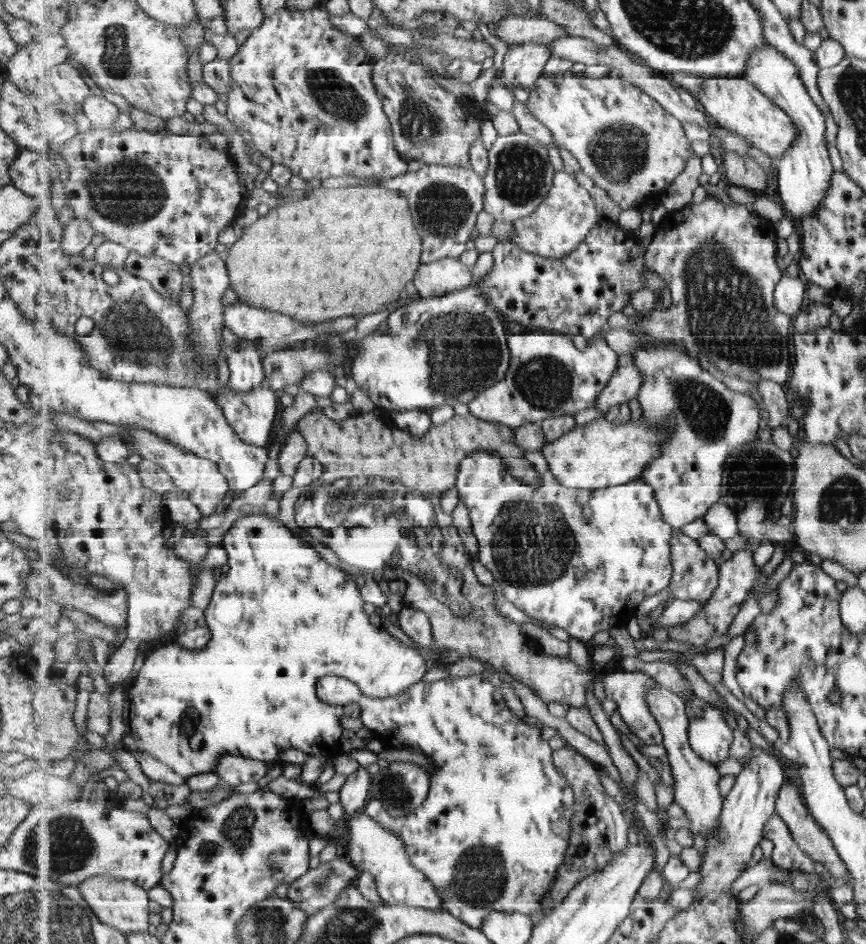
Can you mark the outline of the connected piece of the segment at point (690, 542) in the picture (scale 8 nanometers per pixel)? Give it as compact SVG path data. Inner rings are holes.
M681 531L672 539L671 558L674 576L670 599L708 601L719 587L720 565L700 548L698 540Z

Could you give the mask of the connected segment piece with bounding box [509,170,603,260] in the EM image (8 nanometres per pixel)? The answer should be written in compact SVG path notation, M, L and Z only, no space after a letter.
M560 170L553 179L547 199L525 220L513 222L514 230L509 240L530 254L562 260L575 253L601 222L589 190L580 186L571 174Z

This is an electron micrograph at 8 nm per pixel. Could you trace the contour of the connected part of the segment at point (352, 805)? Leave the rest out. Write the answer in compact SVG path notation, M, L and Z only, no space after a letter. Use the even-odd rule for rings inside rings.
M365 768L353 772L341 789L340 800L345 807L347 815L363 810L371 799L372 775Z

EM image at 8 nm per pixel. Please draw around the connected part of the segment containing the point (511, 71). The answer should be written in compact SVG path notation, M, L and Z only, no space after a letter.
M509 43L501 75L512 87L535 90L537 80L545 75L545 67L553 57L551 45L545 43Z

